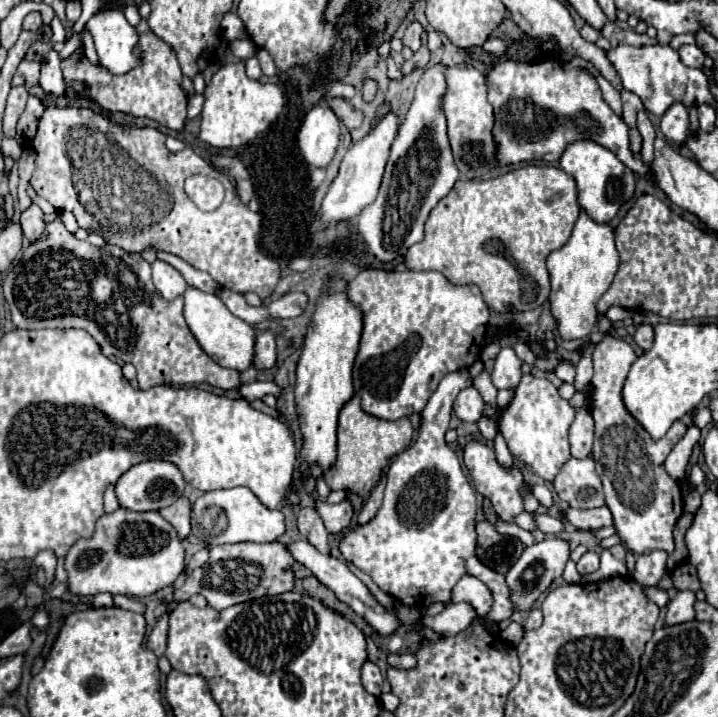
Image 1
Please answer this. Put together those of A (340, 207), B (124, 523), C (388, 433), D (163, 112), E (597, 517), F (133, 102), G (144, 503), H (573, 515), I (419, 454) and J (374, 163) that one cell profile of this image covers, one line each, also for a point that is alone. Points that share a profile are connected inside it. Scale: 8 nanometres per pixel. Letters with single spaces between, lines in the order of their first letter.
A J
B
C
D F
E H
G
I

